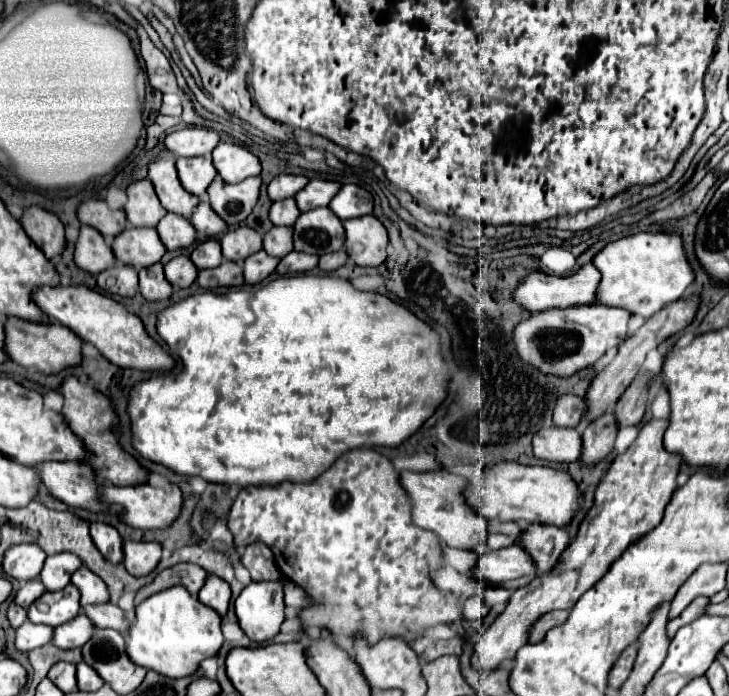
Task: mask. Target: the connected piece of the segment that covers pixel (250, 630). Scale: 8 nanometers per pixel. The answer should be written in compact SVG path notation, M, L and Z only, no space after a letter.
M284 576L274 582L252 582L236 598L234 606L240 628L252 642L272 640L280 632L280 624L284 622L284 582L286 582Z

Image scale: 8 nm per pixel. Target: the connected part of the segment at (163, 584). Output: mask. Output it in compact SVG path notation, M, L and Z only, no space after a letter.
M176 564L172 568L166 568L162 570L148 586L140 588L138 594L136 594L136 604L140 604L142 600L146 600L146 596L152 596L154 592L160 592L164 588L170 588L170 586L186 586L190 590L192 596L196 596L206 580L208 572L196 564Z

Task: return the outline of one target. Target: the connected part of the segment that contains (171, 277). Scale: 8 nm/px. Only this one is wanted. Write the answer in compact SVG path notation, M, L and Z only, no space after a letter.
M176 256L164 266L164 274L172 286L188 288L198 274L198 268L192 264L188 256Z

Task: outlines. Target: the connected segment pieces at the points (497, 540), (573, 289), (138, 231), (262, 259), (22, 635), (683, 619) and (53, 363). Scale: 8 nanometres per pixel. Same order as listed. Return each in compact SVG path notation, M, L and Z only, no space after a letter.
M490 534L488 542L486 542L486 548L488 550L498 550L498 548L504 548L504 546L510 546L510 544L514 544L514 538L504 536L504 534Z
M586 264L578 272L570 276L552 276L542 270L528 272L522 282L514 288L512 300L528 312L542 312L546 308L566 308L572 304L588 304L594 302L594 286L598 286L598 270L592 264Z
M126 228L114 236L110 248L118 264L130 264L134 268L156 264L166 252L156 228Z
M258 250L256 254L248 256L242 262L244 282L246 284L258 284L258 282L262 282L266 276L270 276L274 272L276 264L278 264L278 258L272 258L264 250Z
M26 620L20 628L16 628L16 648L20 652L28 652L30 648L38 648L44 646L52 640L52 630L46 624L34 624L30 620Z
M706 596L694 598L694 602L692 602L678 618L670 620L670 624L668 624L668 636L672 638L674 632L676 632L680 626L684 626L684 624L688 624L688 622L700 618L702 614L706 614L706 608L708 608L708 606L710 606L710 598L706 598Z
M6 318L4 322L4 352L8 354L8 358L24 368L38 368L44 374L54 374L60 372L66 366L74 366L82 360L82 352L80 352L80 344L82 340L68 330L66 326L58 324L58 322L30 322L30 320L20 320L20 318Z

